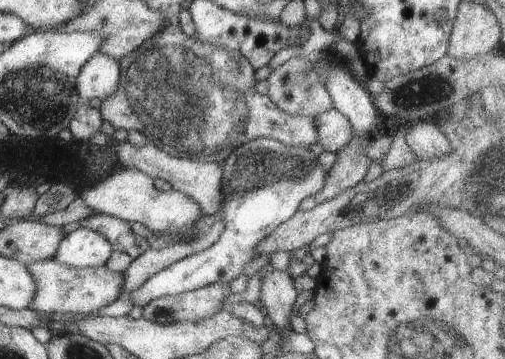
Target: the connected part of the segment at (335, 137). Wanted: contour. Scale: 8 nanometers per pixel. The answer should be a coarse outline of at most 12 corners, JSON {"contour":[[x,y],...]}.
{"contour":[[330,109],[314,118],[316,142],[337,153],[352,141],[346,115]]}

